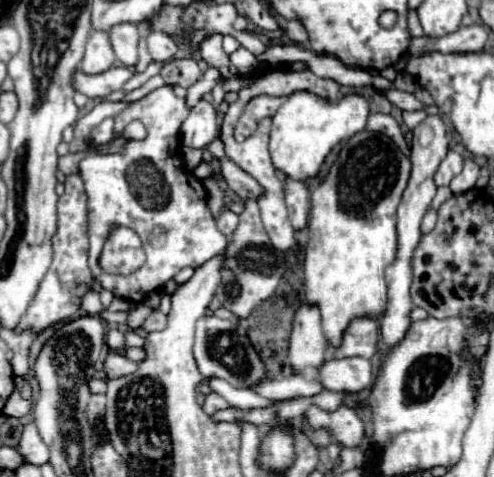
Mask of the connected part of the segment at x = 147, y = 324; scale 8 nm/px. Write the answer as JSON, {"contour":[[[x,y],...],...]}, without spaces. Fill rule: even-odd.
{"contour":[[[153,310],[153,312],[145,318],[145,322],[143,322],[141,328],[143,328],[145,332],[155,332],[155,330],[165,328],[165,324],[167,324],[167,316],[161,314],[159,310]]]}

